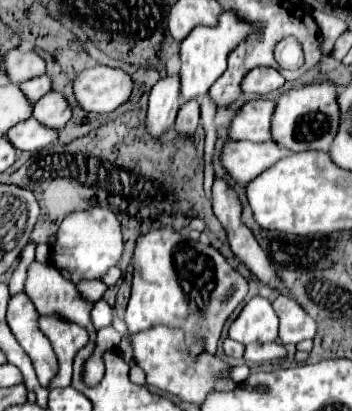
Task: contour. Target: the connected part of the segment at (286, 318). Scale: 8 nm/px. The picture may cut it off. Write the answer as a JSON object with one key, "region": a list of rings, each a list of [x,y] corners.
{"region":[[[278,296],[272,306],[280,318],[280,340],[284,344],[298,344],[306,338],[312,340],[316,336],[316,322],[302,310],[296,300]]]}

